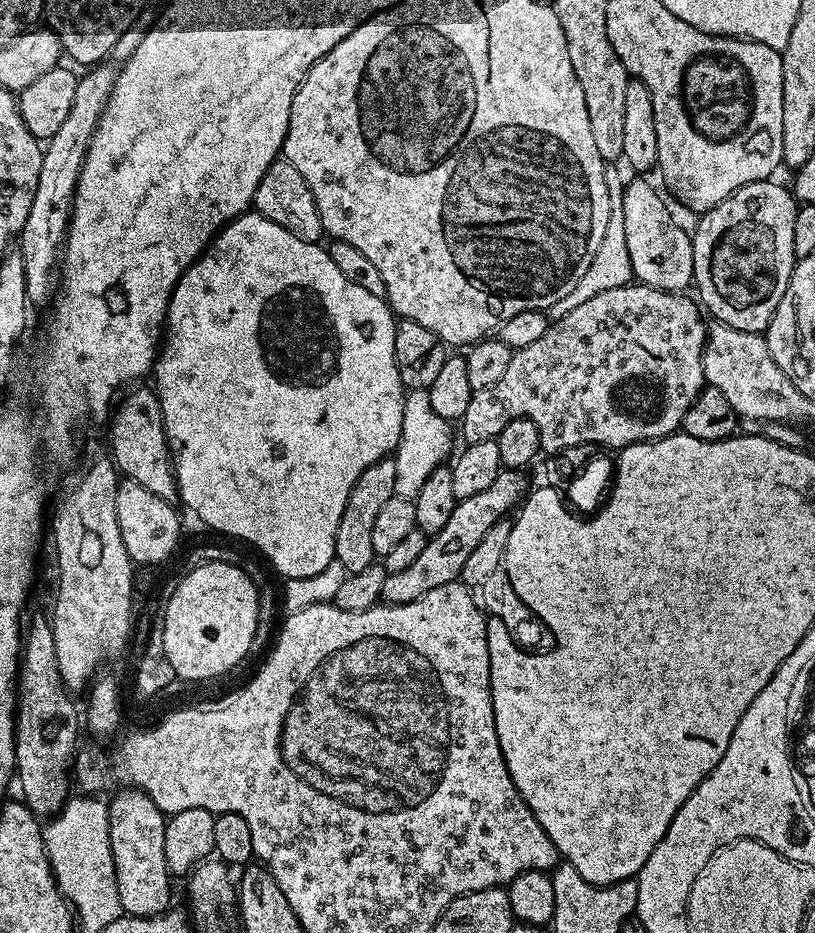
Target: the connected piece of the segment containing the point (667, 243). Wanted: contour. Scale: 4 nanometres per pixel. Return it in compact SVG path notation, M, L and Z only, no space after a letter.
M632 178L624 188L624 197L618 200L618 210L624 219L624 237L626 238L626 250L630 254L632 263L632 275L637 281L651 288L657 288L663 292L683 293L684 288L693 283L694 274L694 250L692 249L691 235L676 225L676 220L672 217L670 209L664 205L662 197L656 193L656 188L652 184L647 184L647 179Z

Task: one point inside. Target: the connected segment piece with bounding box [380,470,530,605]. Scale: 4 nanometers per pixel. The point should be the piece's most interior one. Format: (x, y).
(440, 564)

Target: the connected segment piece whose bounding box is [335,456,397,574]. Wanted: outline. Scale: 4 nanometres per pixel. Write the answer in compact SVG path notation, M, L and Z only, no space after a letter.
M385 457L367 467L359 475L347 498L346 509L339 520L338 532L335 535L335 554L337 563L343 565L350 574L362 572L376 558L373 550L373 526L382 506L395 495L397 484L397 466L395 459Z

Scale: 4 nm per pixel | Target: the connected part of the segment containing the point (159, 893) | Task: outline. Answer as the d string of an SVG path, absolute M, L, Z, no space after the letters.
M128 786L125 789L108 804L110 850L120 906L130 916L160 916L169 911L174 883L166 862L166 816L139 788Z

